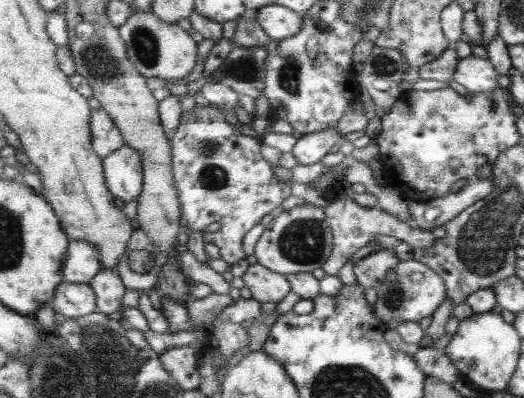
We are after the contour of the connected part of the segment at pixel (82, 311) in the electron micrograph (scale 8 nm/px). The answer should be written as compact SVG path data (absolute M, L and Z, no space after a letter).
M64 280L52 302L58 314L67 318L80 318L99 312L95 289L90 284Z

